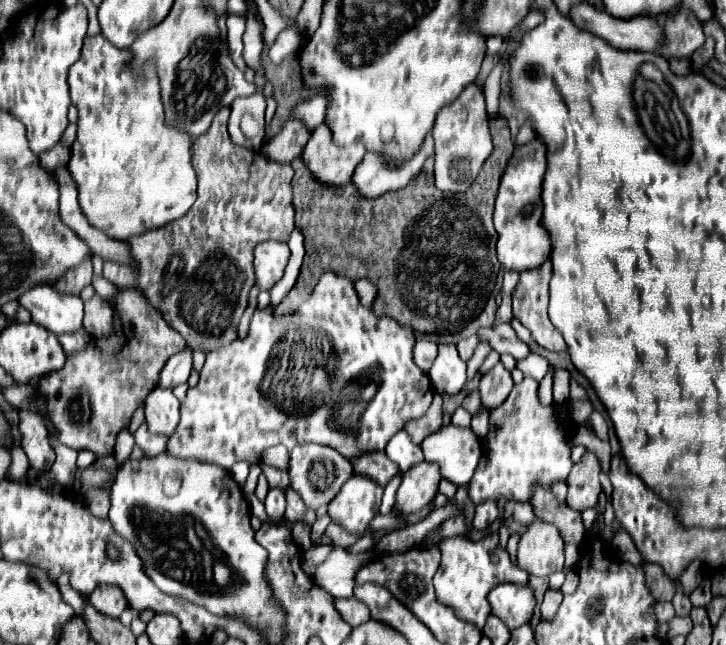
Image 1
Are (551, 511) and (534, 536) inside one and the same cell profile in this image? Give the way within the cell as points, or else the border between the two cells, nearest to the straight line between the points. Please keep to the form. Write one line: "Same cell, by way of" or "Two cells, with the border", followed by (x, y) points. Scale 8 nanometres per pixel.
Two cells, with the border (536, 519), (543, 520), (548, 524), (553, 524), (560, 531), (560, 536), (562, 537), (562, 540), (565, 544), (565, 564), (563, 570)

